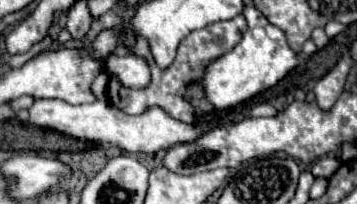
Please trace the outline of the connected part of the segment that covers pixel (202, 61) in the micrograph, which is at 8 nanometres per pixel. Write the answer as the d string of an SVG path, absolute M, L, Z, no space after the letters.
M235 17L235 19L229 19L229 21L219 21L219 23L211 23L203 29L197 29L193 33L189 33L181 43L179 43L179 51L177 51L177 57L175 61L167 67L167 69L159 69L151 57L151 51L149 51L149 43L145 39L139 39L135 41L133 45L133 53L135 55L141 55L149 61L149 67L151 67L151 83L143 89L128 89L119 84L117 77L111 76L109 79L109 87L107 87L107 99L113 107L119 107L123 109L127 115L141 115L145 109L153 107L153 105L159 105L161 109L165 109L171 117L177 117L185 123L193 123L197 119L195 115L195 109L193 105L185 99L185 91L189 85L193 85L195 81L199 81L207 69L207 65L211 61L215 61L217 57L225 55L229 49L233 49L239 41L241 41L241 35L245 33L247 29L247 21L245 17Z

